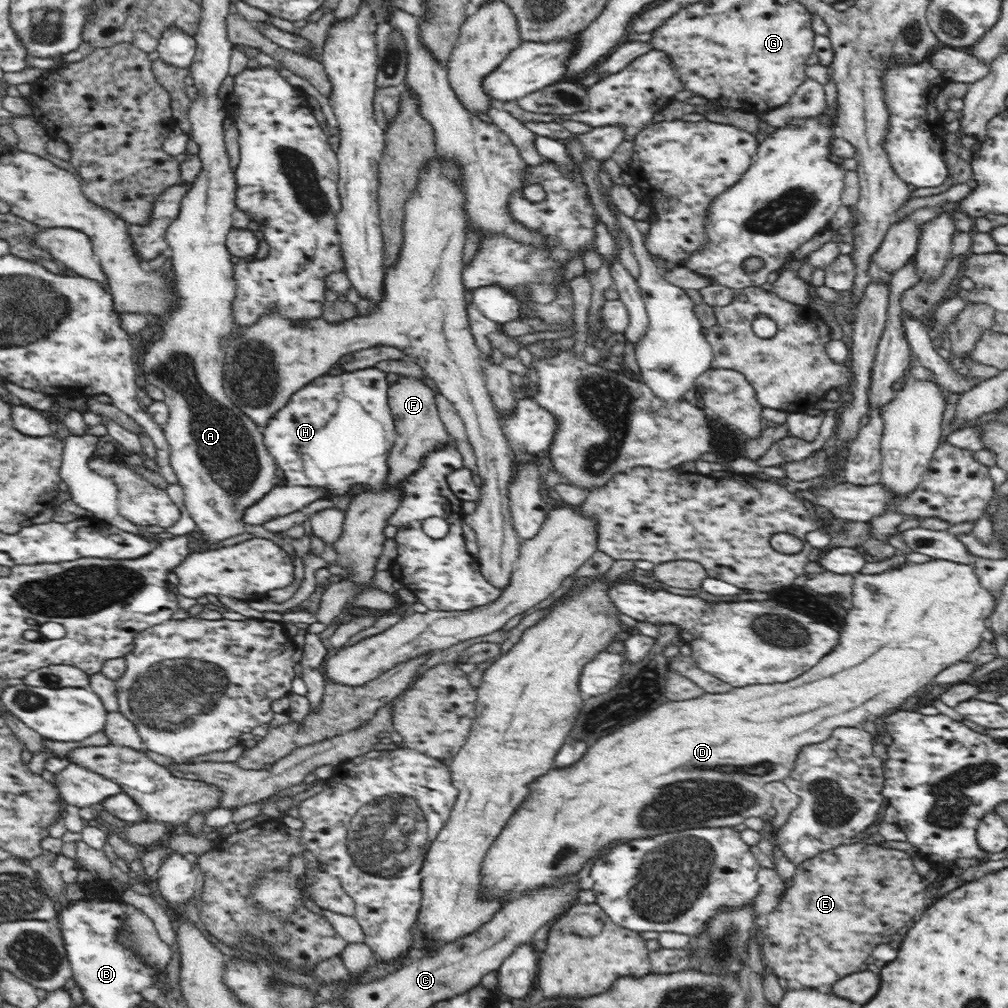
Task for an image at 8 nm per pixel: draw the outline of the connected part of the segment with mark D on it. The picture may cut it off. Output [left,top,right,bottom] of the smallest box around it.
[482,562,997,904]

